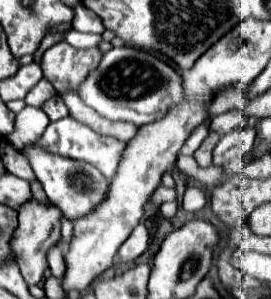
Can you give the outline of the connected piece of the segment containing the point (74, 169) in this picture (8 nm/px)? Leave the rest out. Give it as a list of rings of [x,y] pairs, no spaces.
[[[27,149],[25,153],[27,153],[27,159],[29,159],[39,183],[43,185],[49,201],[53,205],[57,205],[67,219],[75,221],[75,219],[81,219],[83,215],[89,215],[103,201],[103,195],[107,195],[107,183],[111,183],[111,181],[91,163],[51,155],[41,149]]]

